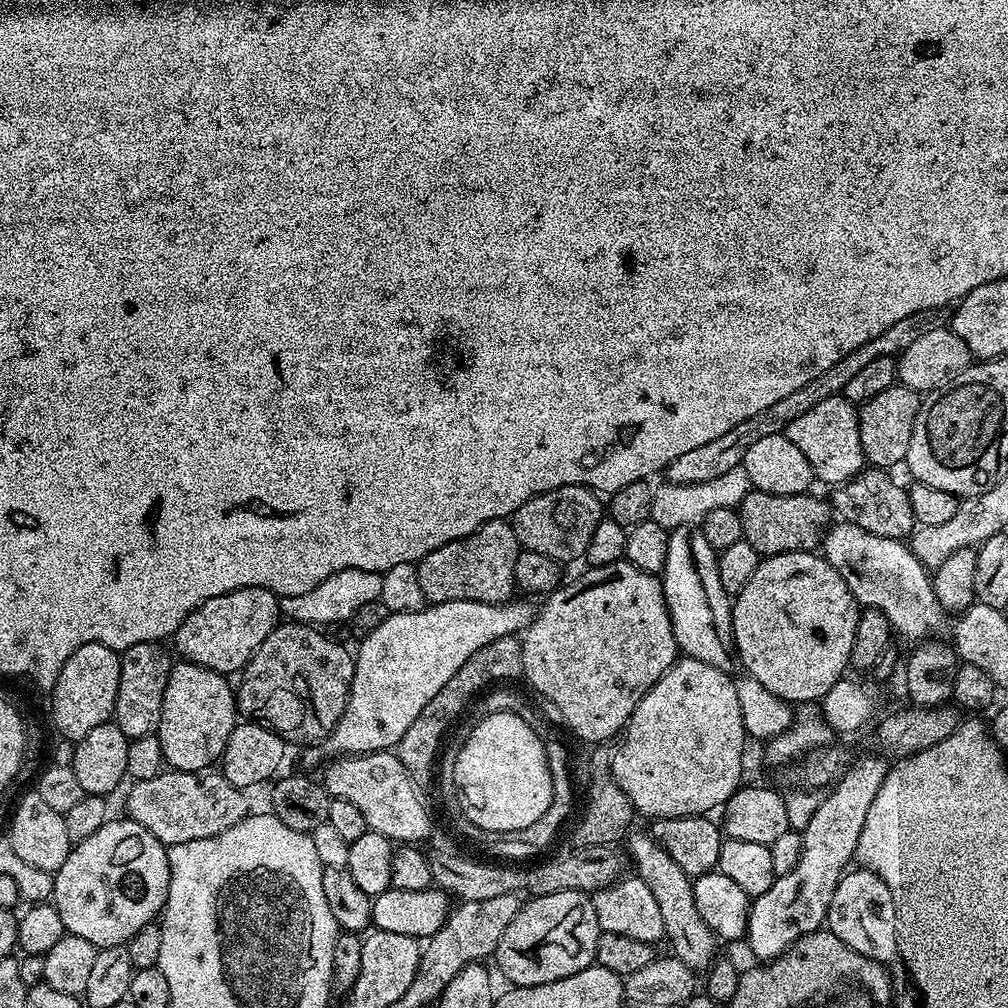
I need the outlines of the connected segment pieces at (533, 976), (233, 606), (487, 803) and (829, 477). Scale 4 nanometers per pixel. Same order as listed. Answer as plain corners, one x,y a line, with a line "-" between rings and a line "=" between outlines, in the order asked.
563,888
558,894
531,897
521,907
514,922
506,926
506,934
502,934
496,947
494,961
501,974
509,980
507,983
517,988
558,982
596,963
600,934
592,896
587,892
=
239,588
218,598
210,598
205,604
199,604
176,631
174,643
177,650
184,655
181,657
189,664
201,664
204,668
221,674
239,673
248,665
258,646
266,642
268,635
276,629
281,620
282,604
276,593
265,588
=
499,712
482,718
458,751
450,771
460,795
459,811
484,831
512,832
534,826
552,801
552,775
545,747
520,716
=
843,394
822,398
822,402
806,410
806,414
798,414
798,418
784,428
782,435
790,438
790,442
806,454
806,462
810,462
812,475
819,483
821,480
824,484
839,486
854,479
866,467
860,437
860,414
857,405
851,404

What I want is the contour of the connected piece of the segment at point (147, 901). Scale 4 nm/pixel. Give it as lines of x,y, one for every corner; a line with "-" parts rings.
127,818
109,819
108,823
102,826
102,830
97,830
95,834
90,834
90,838
86,838
81,844
72,844
71,852
62,863
60,869
54,873
54,890
52,891
51,903
55,905
65,933
69,936
77,936
78,938
86,938
86,942
90,942
97,948
119,948
127,945
130,938
134,938
134,934
138,934
138,930
142,930
142,926
153,923
163,913
164,903
168,897
170,890
170,866
168,865
168,848
161,844
158,838
154,838
154,834
150,834
150,830
146,830
146,826
142,826
138,822

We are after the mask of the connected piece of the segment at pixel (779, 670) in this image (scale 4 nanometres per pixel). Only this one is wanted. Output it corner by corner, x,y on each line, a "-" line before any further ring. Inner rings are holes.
810,551
765,556
750,582
746,582
732,600
732,640
736,643
736,654
743,671
758,678
770,694
789,702
820,702
835,683
845,679
847,672
844,671
849,671
854,630
860,613
842,574
838,574
823,555

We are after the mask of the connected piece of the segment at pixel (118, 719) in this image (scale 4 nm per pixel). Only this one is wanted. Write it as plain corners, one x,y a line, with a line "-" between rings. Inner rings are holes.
138,642
138,646
130,646
121,651
119,694
115,700
113,717
116,725
122,730
122,734
126,735
129,740
155,735
159,731
161,702
166,682
168,681
169,674
172,672
173,663
173,657
170,658
168,656
167,649
162,644
156,648
144,648
144,642

